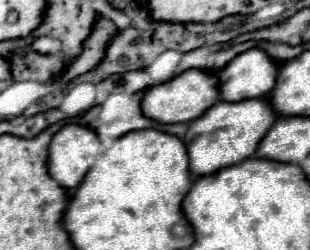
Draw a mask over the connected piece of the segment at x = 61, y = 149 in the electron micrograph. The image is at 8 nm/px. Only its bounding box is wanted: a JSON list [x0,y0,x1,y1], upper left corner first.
[47,125,101,189]

